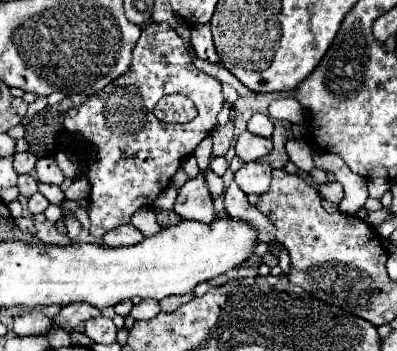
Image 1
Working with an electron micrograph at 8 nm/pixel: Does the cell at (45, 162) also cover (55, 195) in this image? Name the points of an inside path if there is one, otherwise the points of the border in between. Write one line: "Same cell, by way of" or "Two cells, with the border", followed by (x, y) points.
Two cells, with the border (39, 182), (60, 186)

